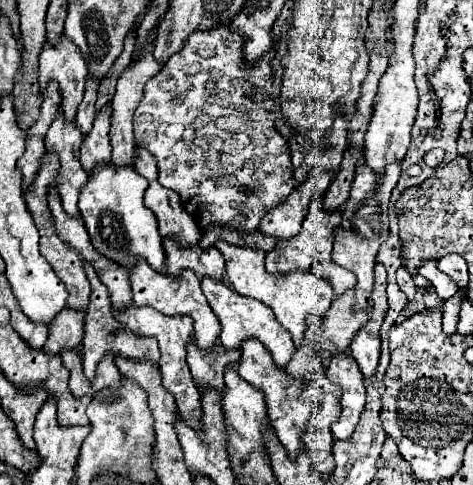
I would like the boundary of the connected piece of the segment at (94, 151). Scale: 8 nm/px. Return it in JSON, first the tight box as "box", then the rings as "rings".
{"box":[80,107,112,173],"rings":[[[104,107],[102,111],[98,111],[90,133],[84,135],[80,147],[80,163],[88,173],[92,171],[94,165],[110,161],[110,137],[108,137],[110,115],[112,115],[112,107]]]}

